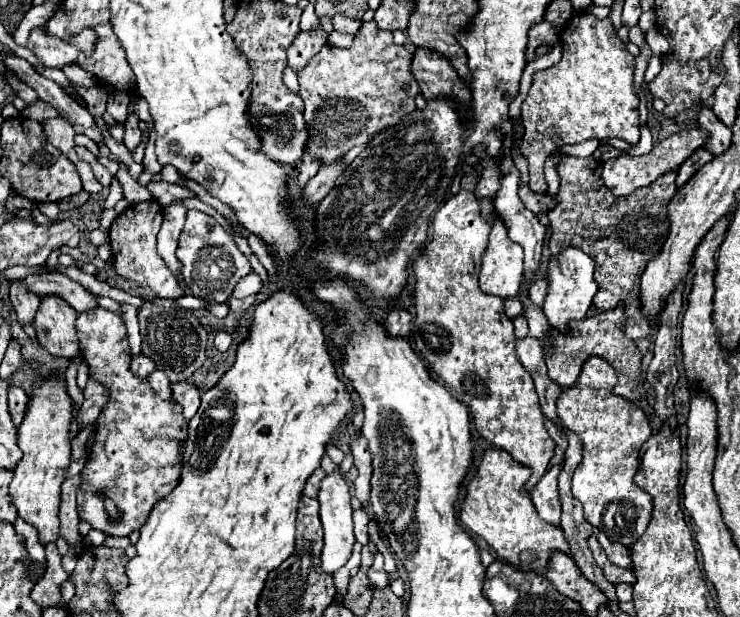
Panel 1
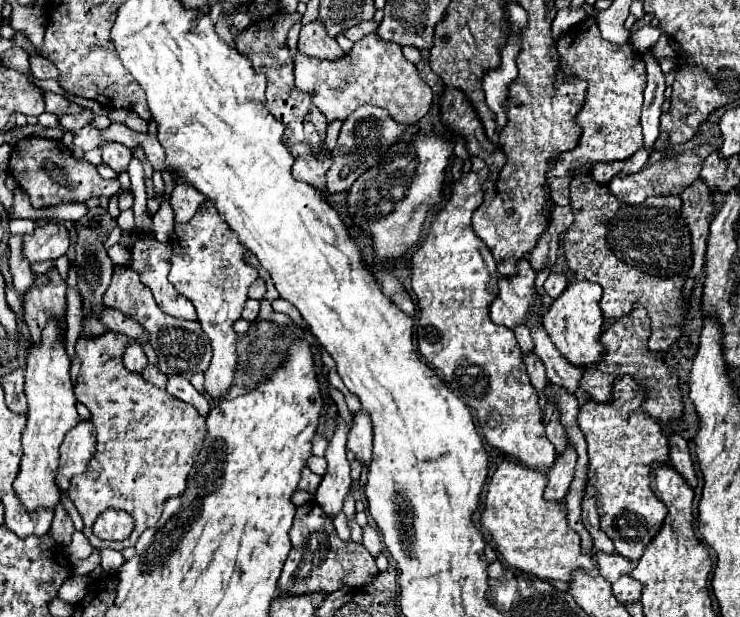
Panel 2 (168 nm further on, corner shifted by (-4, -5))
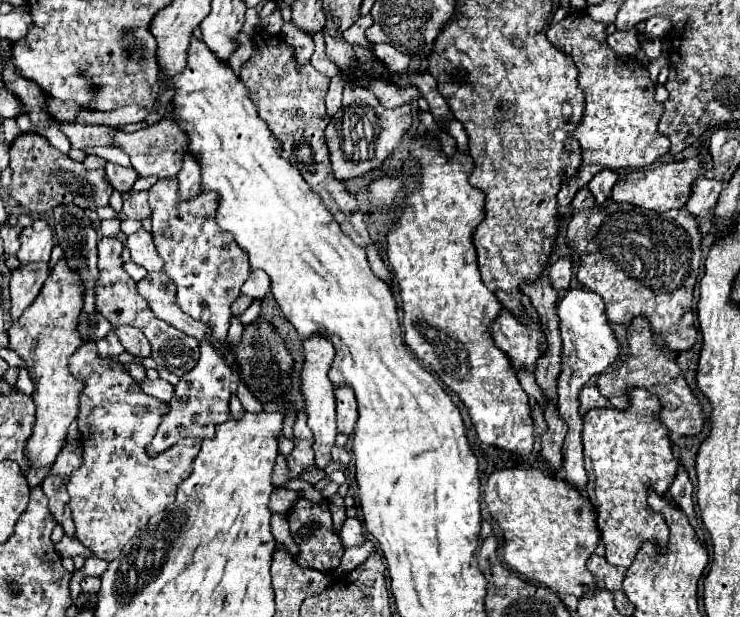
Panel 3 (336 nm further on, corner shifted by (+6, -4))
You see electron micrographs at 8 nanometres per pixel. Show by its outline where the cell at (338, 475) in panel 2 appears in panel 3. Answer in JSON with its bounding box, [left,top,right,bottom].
[302,338,336,470]

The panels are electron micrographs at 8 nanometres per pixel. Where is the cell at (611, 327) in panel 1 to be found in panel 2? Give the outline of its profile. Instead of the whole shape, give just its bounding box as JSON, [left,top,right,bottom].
[582,307,684,421]

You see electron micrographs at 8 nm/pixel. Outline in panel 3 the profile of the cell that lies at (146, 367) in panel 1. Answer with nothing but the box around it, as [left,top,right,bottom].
[96,332,124,358]

